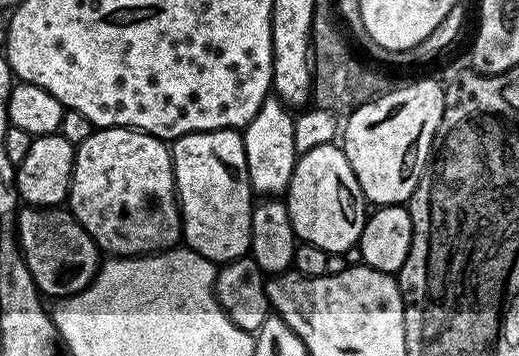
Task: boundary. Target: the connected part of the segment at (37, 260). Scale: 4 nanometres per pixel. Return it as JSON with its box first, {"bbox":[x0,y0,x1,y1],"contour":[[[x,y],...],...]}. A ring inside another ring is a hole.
{"bbox":[17,207,102,299],"contour":[[[60,207],[21,208],[17,213],[17,237],[35,285],[47,298],[63,299],[80,293],[96,278],[102,264],[96,241],[69,210]]]}

